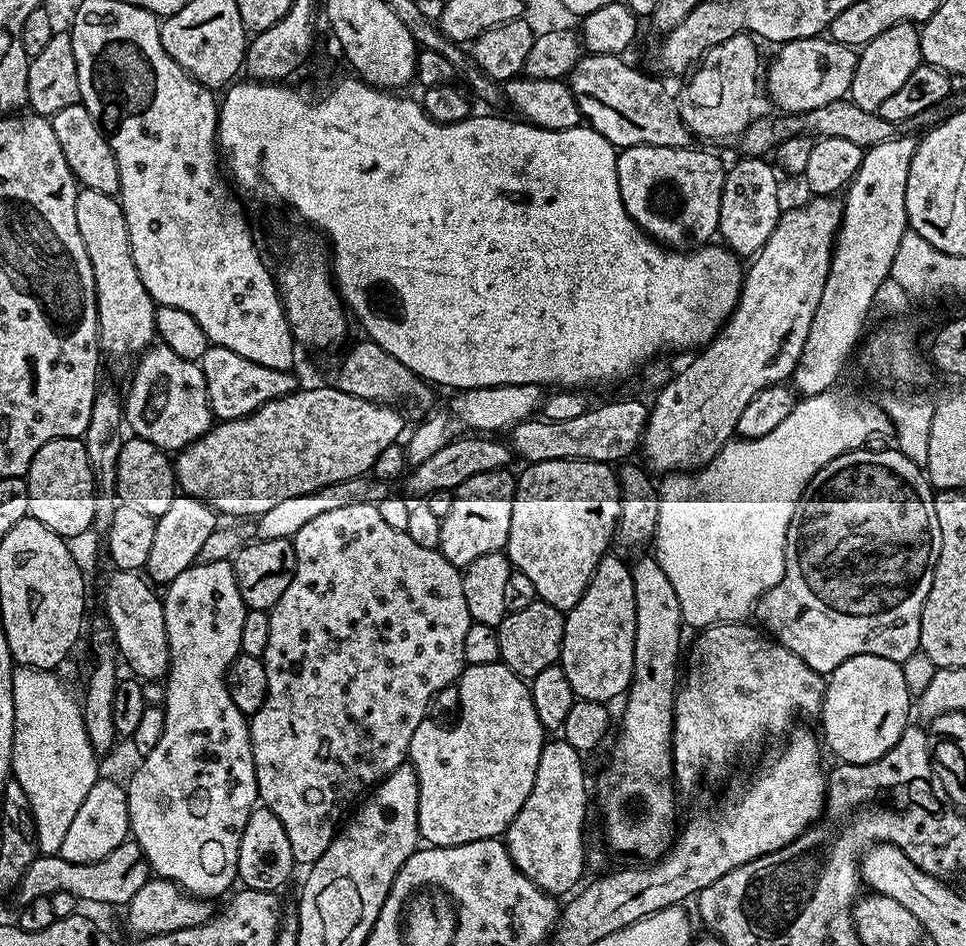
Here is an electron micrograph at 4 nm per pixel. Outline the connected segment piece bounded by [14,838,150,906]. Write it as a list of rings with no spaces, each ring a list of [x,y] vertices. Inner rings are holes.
[[[129,838],[123,840],[114,850],[110,850],[106,858],[85,864],[66,862],[66,858],[58,854],[55,856],[38,855],[22,875],[14,896],[18,898],[17,901],[20,904],[25,904],[34,898],[43,896],[51,898],[54,894],[61,892],[62,894],[74,894],[77,901],[80,902],[89,900],[92,904],[127,906],[134,898],[134,894],[138,894],[138,890],[146,886],[148,879],[150,879],[148,861],[141,854],[138,842]]]

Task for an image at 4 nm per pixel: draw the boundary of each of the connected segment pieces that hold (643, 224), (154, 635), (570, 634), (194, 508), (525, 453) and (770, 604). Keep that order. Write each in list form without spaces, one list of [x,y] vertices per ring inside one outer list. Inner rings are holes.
[[[634,146],[625,148],[617,155],[616,173],[618,190],[626,206],[628,216],[653,240],[673,249],[691,250],[703,246],[717,235],[720,227],[720,191],[724,185],[725,169],[712,152],[703,152],[697,146]]]
[[[114,570],[102,588],[102,604],[116,640],[119,657],[139,679],[163,679],[168,672],[169,644],[166,638],[163,599],[153,585],[137,571]],[[156,591],[156,593],[154,592]]]
[[[609,554],[600,559],[582,598],[564,618],[558,663],[577,698],[612,702],[615,696],[627,693],[634,670],[635,629],[632,569]]]
[[[176,495],[170,510],[166,510],[166,514],[158,518],[154,546],[150,546],[150,558],[146,565],[147,579],[156,586],[167,586],[174,582],[174,578],[178,578],[182,570],[197,563],[198,550],[202,550],[206,538],[210,538],[217,527],[218,513],[211,504],[193,496]]]
[[[612,400],[609,404],[589,407],[587,412],[578,414],[578,418],[566,418],[566,422],[546,420],[543,418],[529,418],[513,424],[510,429],[510,447],[517,457],[520,456],[528,464],[550,462],[551,460],[589,460],[609,466],[629,459],[632,451],[639,449],[644,437],[644,428],[648,425],[650,408],[640,400]]]
[[[865,446],[854,452],[847,452],[834,462],[826,462],[814,478],[806,486],[798,506],[794,510],[794,518],[790,518],[790,526],[786,534],[786,562],[784,577],[770,590],[761,594],[754,609],[755,619],[760,619],[763,631],[773,640],[779,640],[786,650],[798,654],[810,670],[821,674],[831,674],[842,662],[852,656],[874,654],[882,658],[890,658],[895,664],[903,665],[910,654],[914,654],[920,646],[920,611],[926,602],[926,594],[930,594],[930,582],[934,582],[934,566],[938,562],[938,554],[942,550],[942,530],[938,530],[938,514],[936,513],[936,497],[934,489],[922,468],[903,455],[899,450],[892,452],[871,452]]]

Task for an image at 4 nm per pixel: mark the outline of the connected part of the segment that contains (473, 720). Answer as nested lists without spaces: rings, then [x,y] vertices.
[[[503,662],[469,664],[460,674],[460,717],[456,724],[443,728],[425,718],[410,738],[408,760],[418,778],[418,826],[425,845],[449,848],[466,842],[494,840],[507,833],[510,822],[522,810],[522,802],[534,790],[538,758],[546,743],[546,729],[538,722],[532,689],[523,676],[514,674]]]

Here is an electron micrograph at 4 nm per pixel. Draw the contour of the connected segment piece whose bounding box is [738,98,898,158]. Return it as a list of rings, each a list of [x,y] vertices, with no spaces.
[[[850,98],[835,100],[826,106],[818,106],[818,110],[775,115],[757,115],[739,134],[738,143],[745,157],[767,157],[784,140],[805,134],[815,134],[817,137],[846,138],[849,142],[854,142],[854,146],[867,150],[891,140],[898,132],[898,125],[894,122],[886,122],[886,118],[882,118],[879,111],[862,110],[862,106],[858,106]]]

